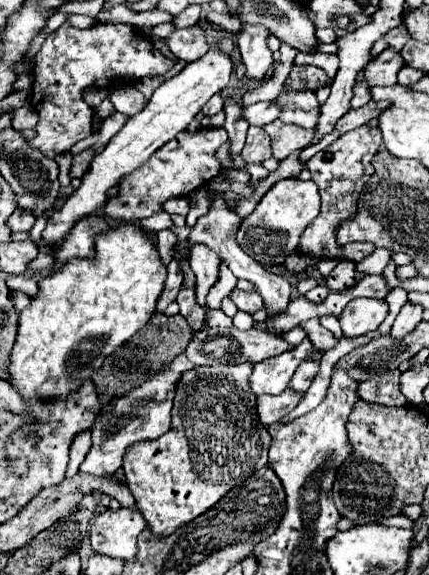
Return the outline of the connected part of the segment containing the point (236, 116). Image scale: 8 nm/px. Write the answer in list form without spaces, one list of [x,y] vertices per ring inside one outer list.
[[[229,97],[225,101],[225,131],[229,133],[229,139],[231,139],[231,155],[233,155],[233,161],[239,169],[245,169],[245,161],[241,159],[241,149],[243,149],[243,143],[245,143],[245,135],[247,135],[247,119],[243,119],[243,105],[237,103],[233,97]]]

